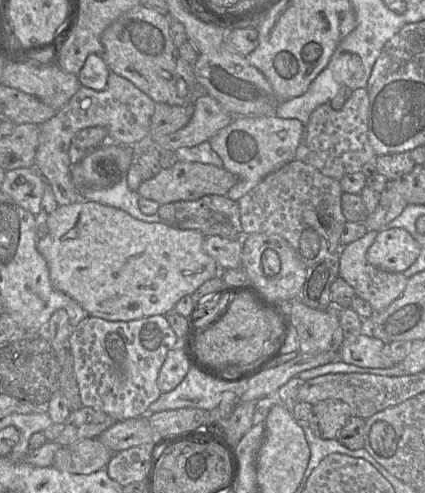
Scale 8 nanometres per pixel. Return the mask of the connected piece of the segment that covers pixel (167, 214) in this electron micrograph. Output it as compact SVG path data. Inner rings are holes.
M211 194L194 201L176 201L163 204L159 206L157 215L161 218L161 223L178 229L198 230L205 238L220 236L230 240L242 240L244 237L239 204L226 195Z

